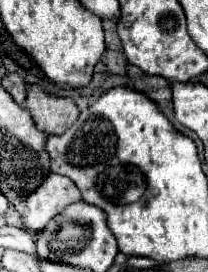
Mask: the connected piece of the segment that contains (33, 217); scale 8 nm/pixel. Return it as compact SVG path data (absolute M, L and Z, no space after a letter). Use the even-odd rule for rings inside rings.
M51 172L49 178L45 178L45 182L41 182L33 194L23 198L25 214L21 216L21 222L25 228L39 232L53 216L61 214L65 206L77 200L81 200L77 186L69 178Z

